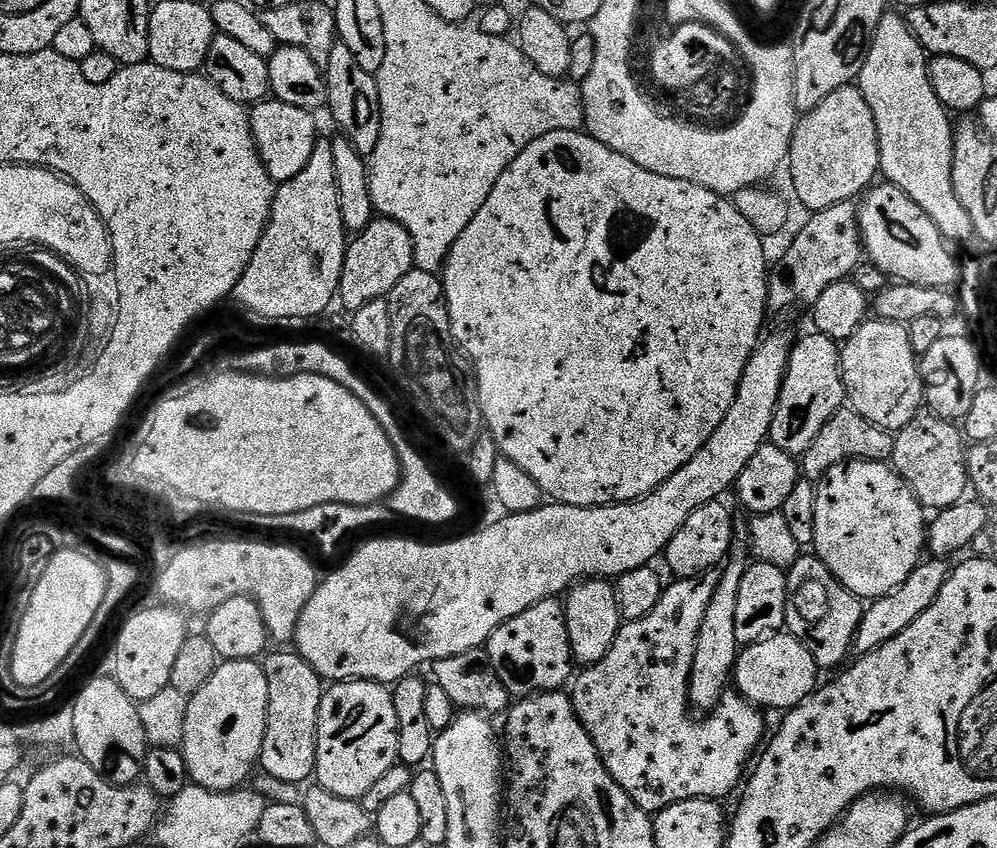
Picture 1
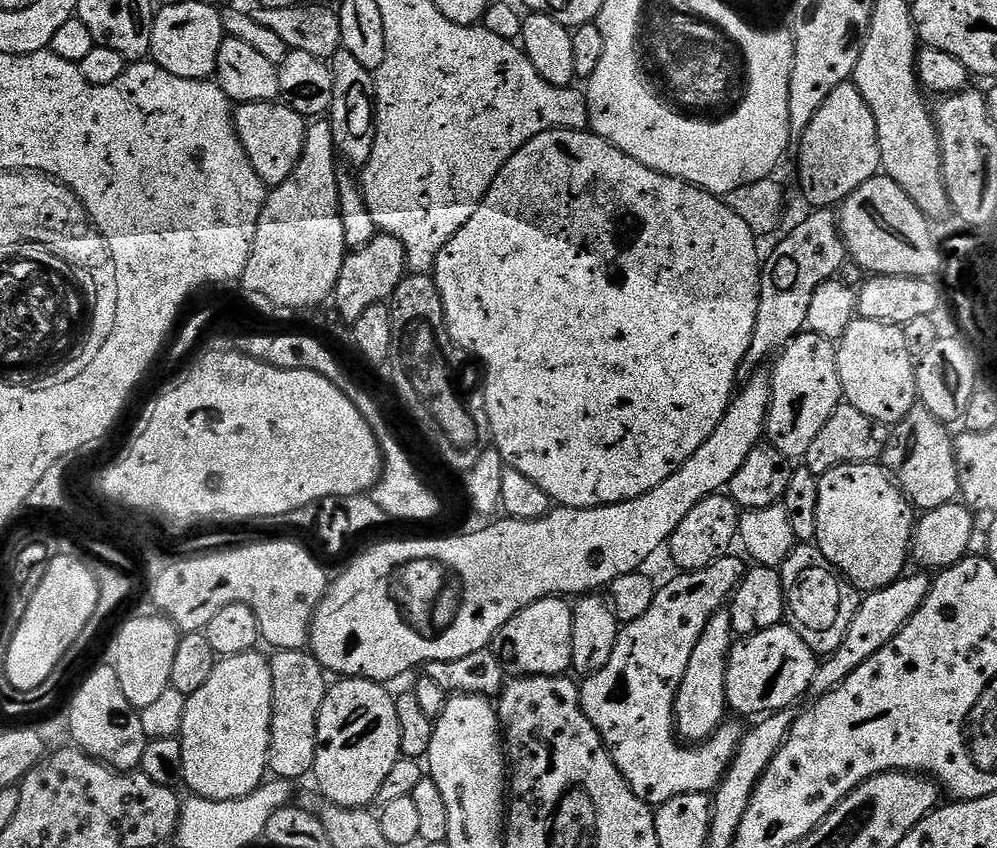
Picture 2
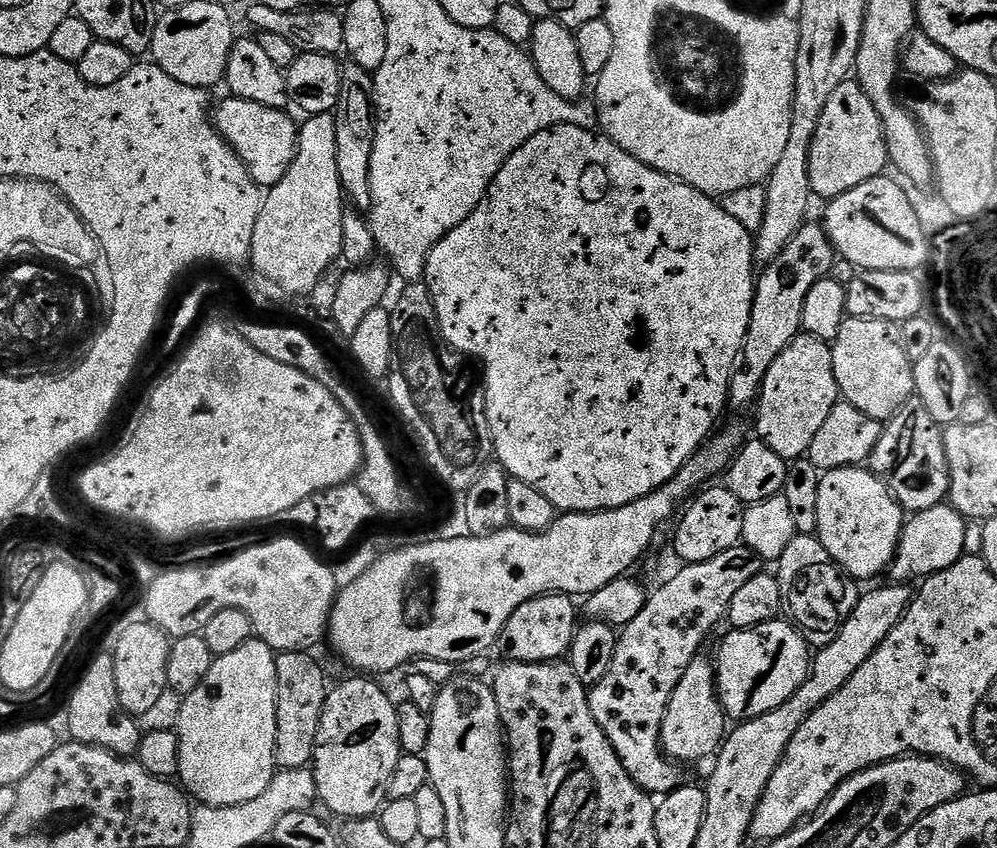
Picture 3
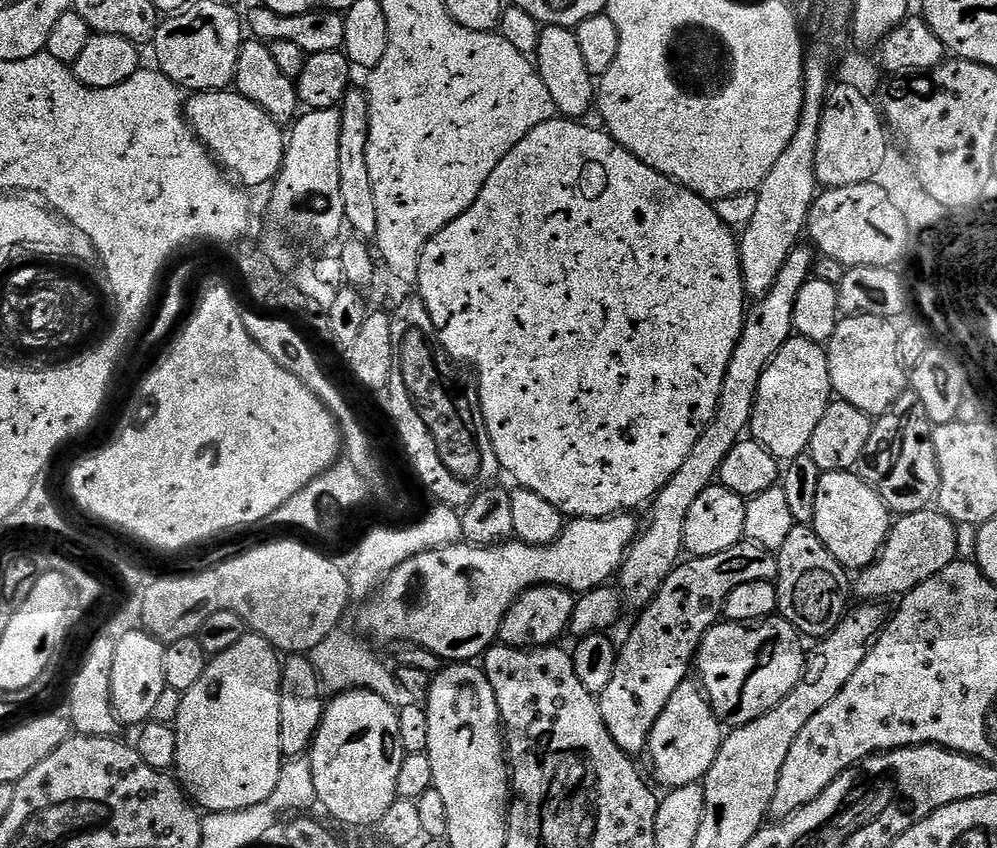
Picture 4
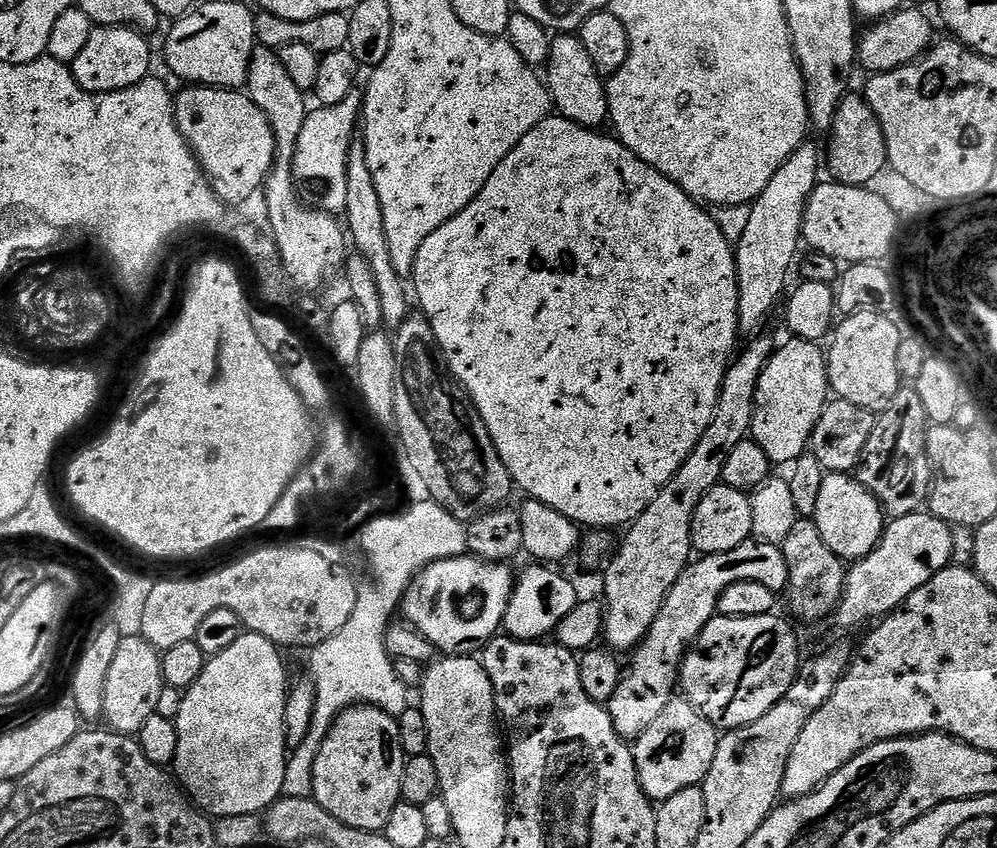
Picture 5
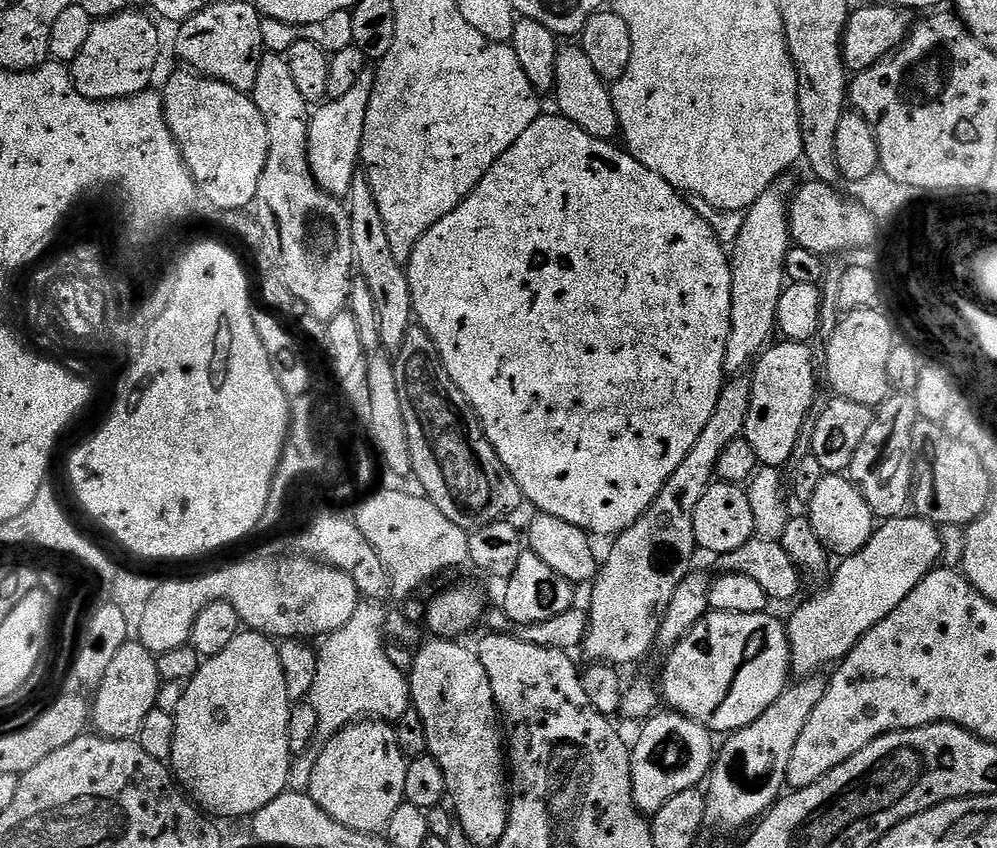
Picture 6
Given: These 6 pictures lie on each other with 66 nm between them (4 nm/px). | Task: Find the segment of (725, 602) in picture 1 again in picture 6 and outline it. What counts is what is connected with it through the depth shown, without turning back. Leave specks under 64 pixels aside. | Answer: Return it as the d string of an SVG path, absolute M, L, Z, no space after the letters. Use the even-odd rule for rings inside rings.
M660 710L643 721L640 737L631 745L632 797L636 809L651 818L682 790L700 788L708 779L714 759L713 733L680 712Z

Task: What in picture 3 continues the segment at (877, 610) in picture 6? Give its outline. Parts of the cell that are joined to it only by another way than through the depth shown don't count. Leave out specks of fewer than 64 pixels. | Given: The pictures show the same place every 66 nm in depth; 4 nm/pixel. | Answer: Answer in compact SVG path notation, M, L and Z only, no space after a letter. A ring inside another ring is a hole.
M948 502L915 513L905 523L904 533L900 535L900 545L896 547L896 556L890 569L891 579L896 582L908 582L911 581L911 576L927 578L954 566L954 562L958 562L961 556L965 555L965 523L964 517L959 516Z

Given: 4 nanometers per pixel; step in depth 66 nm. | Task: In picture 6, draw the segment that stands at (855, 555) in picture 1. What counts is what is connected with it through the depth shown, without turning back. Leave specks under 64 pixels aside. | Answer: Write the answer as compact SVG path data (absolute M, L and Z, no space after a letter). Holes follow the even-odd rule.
M825 474L821 478L812 500L806 504L806 515L814 526L814 534L818 534L824 547L836 558L852 556L862 550L874 531L874 517L866 498L862 498L860 491L844 474Z

